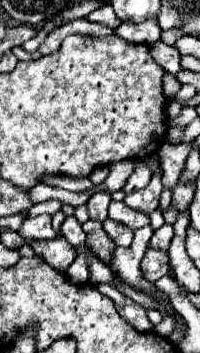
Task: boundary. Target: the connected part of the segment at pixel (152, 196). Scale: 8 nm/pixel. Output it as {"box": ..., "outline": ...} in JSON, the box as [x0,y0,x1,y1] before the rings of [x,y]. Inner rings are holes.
{"box":[125,155,161,215],"outline":[[[151,155],[147,159],[143,159],[145,165],[151,169],[151,181],[147,187],[139,189],[139,191],[131,191],[125,195],[125,203],[133,209],[139,209],[143,213],[149,215],[149,211],[153,211],[153,207],[159,207],[159,195],[161,195],[161,167],[157,163],[157,157]]]}

